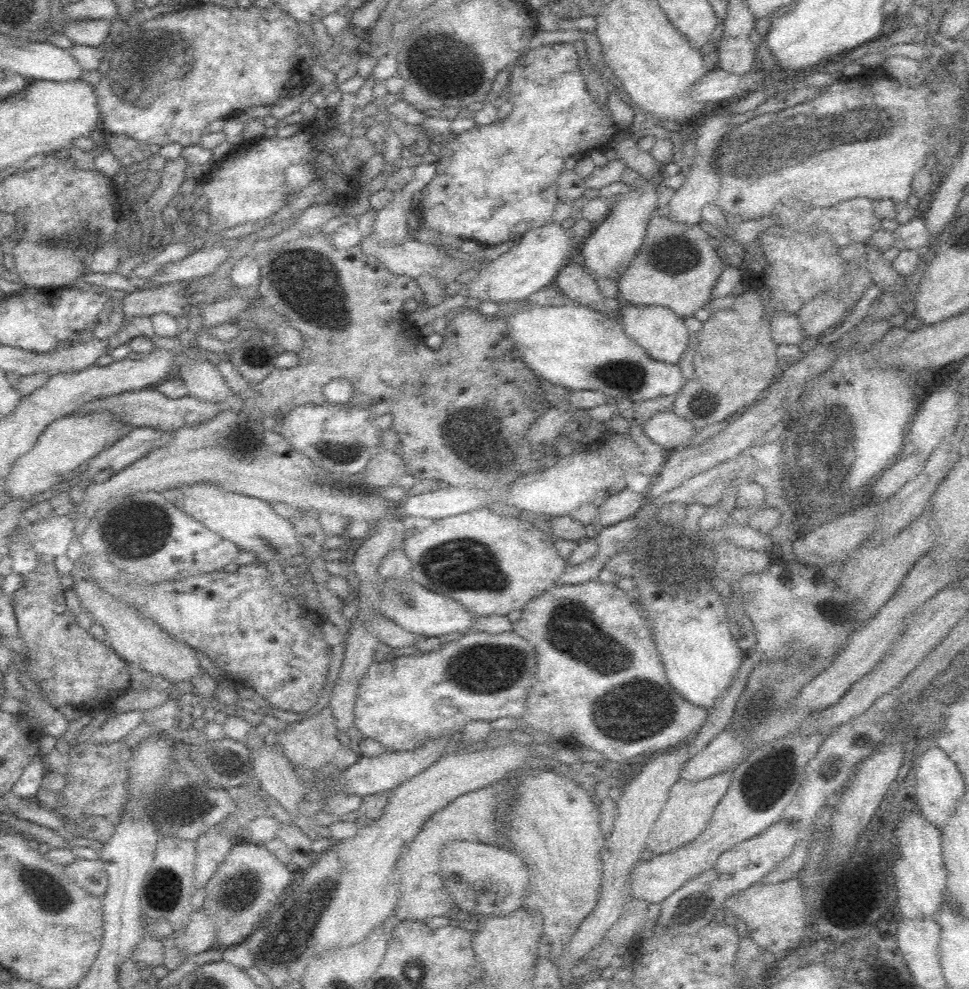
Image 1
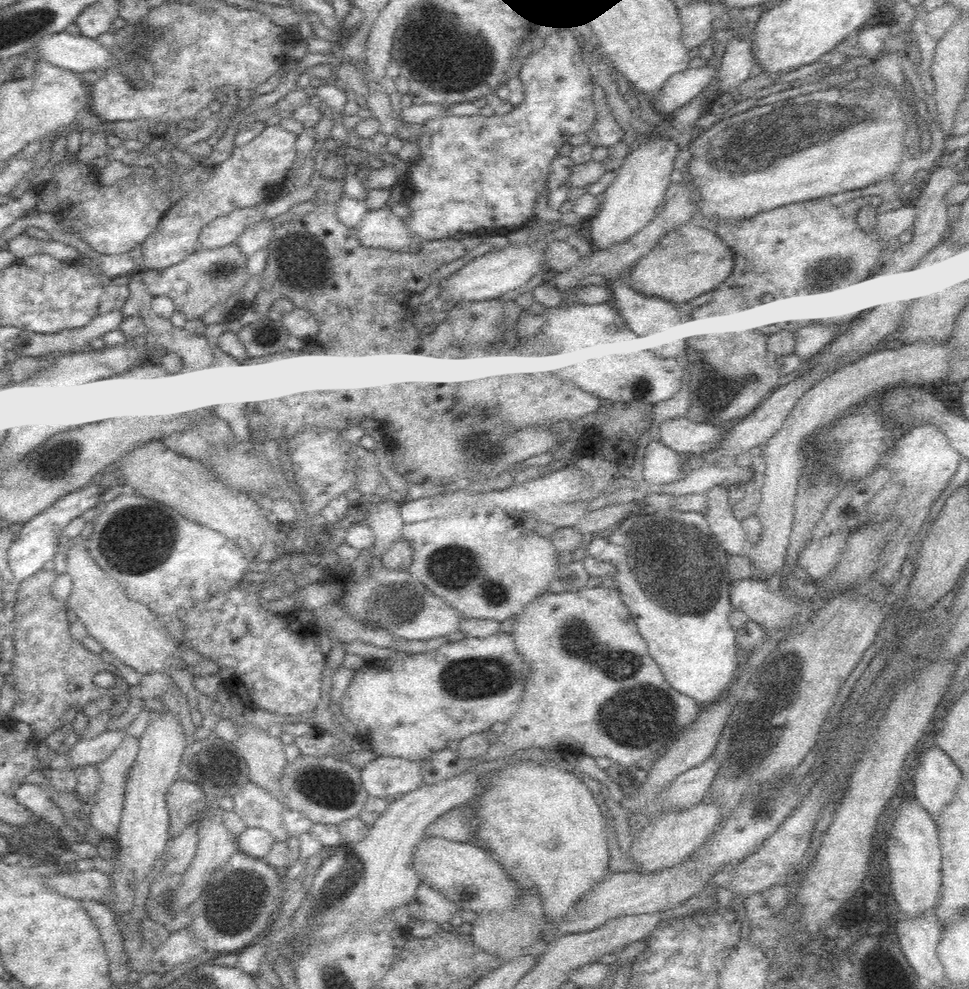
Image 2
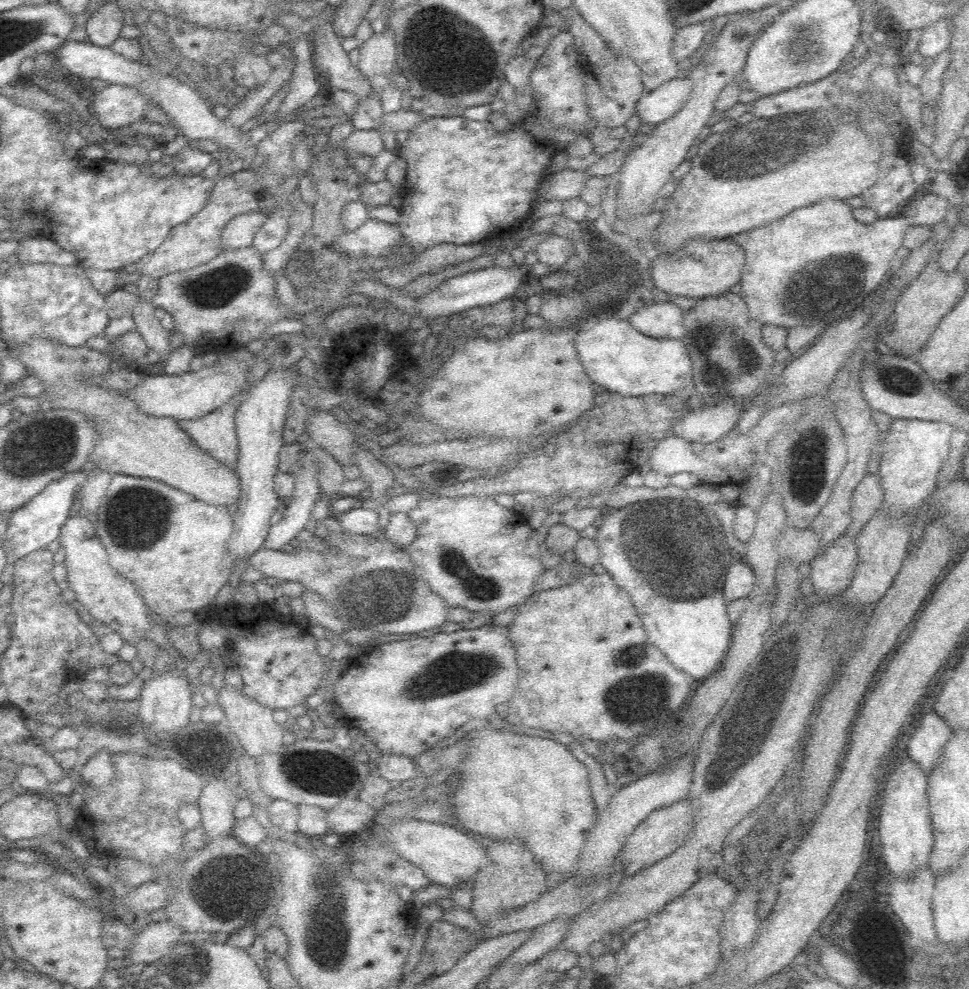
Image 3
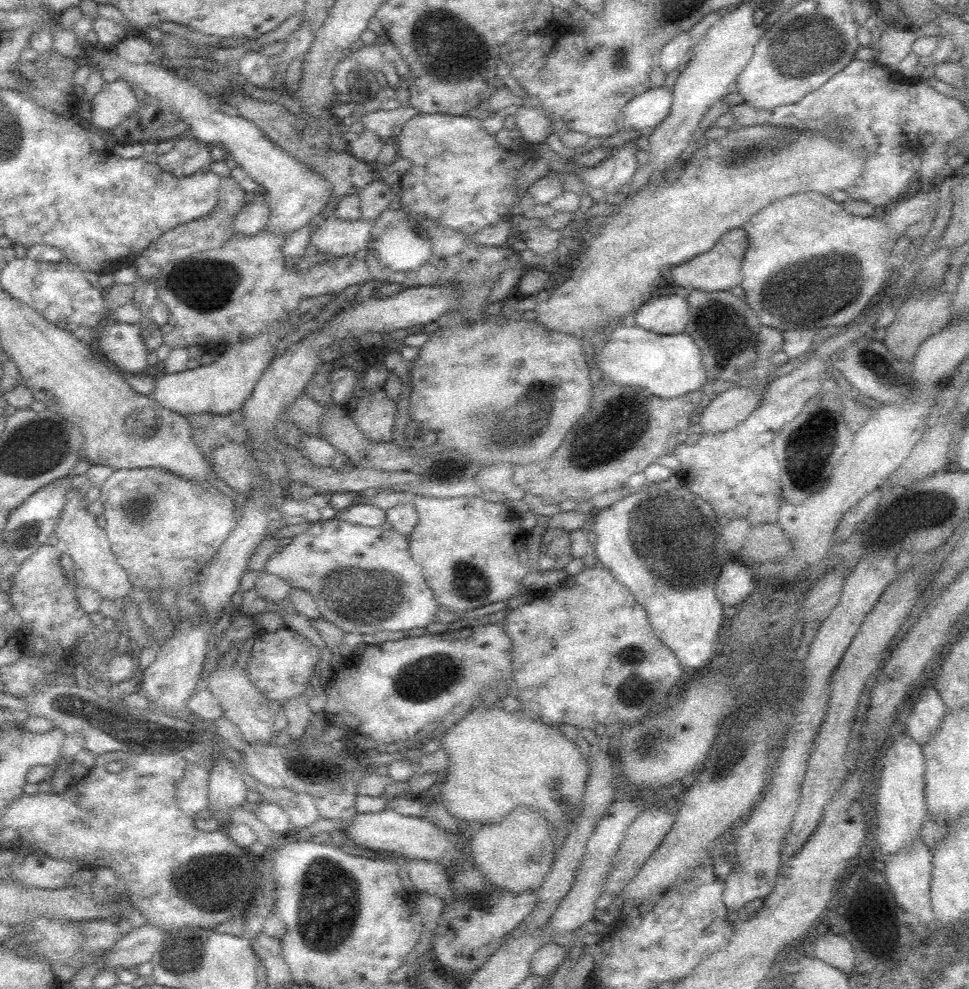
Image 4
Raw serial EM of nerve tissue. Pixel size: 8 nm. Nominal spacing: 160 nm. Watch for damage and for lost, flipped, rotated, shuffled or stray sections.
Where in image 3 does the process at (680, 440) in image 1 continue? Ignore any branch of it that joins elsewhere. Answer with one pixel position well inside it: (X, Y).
(707, 425)

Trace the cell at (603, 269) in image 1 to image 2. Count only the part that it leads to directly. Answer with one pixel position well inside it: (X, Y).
(640, 186)

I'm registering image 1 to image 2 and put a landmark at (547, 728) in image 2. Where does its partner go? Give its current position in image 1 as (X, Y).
(546, 719)

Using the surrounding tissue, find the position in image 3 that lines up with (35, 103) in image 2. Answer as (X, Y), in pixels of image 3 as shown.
(37, 113)

